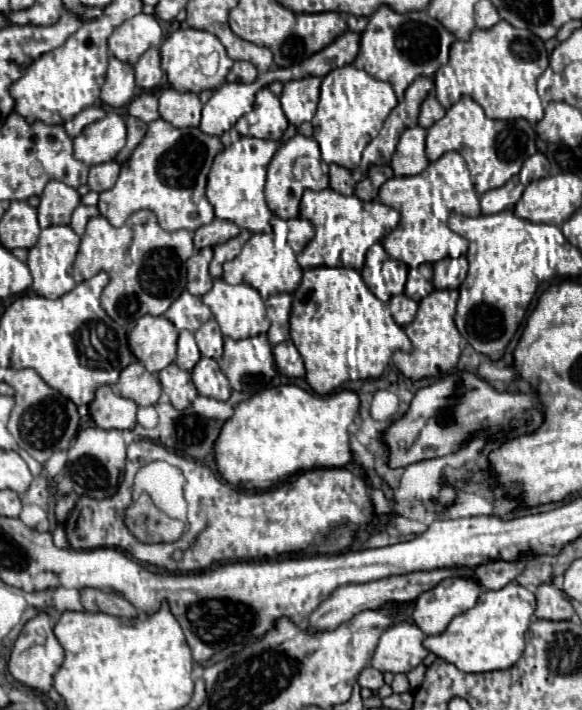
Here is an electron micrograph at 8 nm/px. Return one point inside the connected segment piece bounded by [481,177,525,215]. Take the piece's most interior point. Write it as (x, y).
(502, 198)

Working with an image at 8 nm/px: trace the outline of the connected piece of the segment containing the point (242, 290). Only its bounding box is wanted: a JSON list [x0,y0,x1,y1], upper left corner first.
[201,279,269,339]

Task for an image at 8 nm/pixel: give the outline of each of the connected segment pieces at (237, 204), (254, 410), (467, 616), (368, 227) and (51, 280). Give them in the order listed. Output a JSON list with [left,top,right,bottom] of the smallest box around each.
[[207,137,279,233],[215,385,359,491],[423,583,535,673],[297,189,399,269],[27,225,81,299]]

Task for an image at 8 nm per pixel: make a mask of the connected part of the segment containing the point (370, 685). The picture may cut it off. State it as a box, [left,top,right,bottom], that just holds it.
[359,667,383,689]

